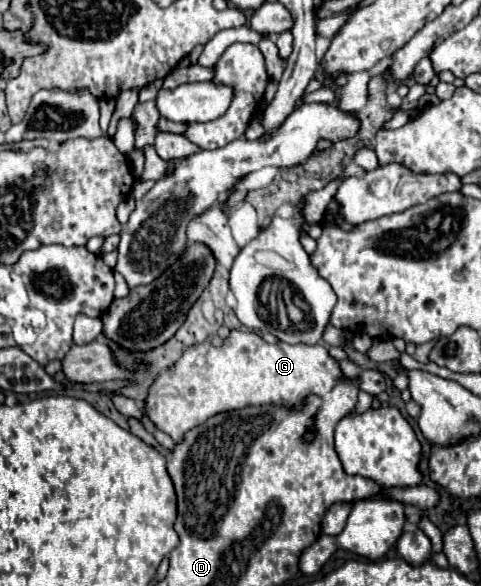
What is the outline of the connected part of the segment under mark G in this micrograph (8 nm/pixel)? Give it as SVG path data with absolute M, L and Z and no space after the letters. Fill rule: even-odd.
M232 331L222 347L192 345L170 369L160 373L150 385L144 413L178 443L188 429L216 413L268 403L300 405L310 393L330 393L340 377L338 361L328 355L324 345L288 345L282 341L270 345L254 331ZM198 355L206 357L204 367L196 365Z

